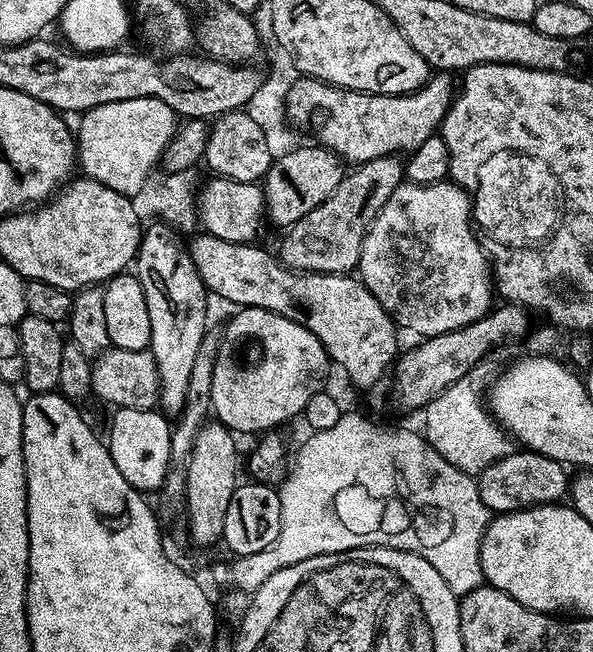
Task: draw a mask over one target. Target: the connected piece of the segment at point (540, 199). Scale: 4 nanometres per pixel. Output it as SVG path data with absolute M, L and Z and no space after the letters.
M502 148L489 153L486 160L474 170L474 182L467 189L472 196L472 219L475 227L483 232L496 232L500 240L508 240L508 244L528 244L528 240L540 240L551 229L552 220L556 218L556 194L558 174L552 164L544 158L524 150L524 148Z

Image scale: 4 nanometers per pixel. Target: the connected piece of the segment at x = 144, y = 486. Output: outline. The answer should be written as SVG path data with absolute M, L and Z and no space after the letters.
M124 407L115 409L111 414L110 434L106 436L106 443L115 466L126 482L142 494L163 489L165 478L172 470L169 419L161 411L150 408Z

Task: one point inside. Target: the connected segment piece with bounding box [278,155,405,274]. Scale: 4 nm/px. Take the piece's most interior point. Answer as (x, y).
(329, 239)

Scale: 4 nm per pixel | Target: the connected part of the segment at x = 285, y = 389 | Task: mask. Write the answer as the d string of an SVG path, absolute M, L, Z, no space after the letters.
M240 308L237 316L222 328L222 339L218 358L214 366L214 390L212 391L212 412L219 423L231 428L233 433L264 432L276 428L287 420L303 413L306 402L314 398L325 387L324 379L330 369L328 351L298 322L280 316L277 312L261 308Z

